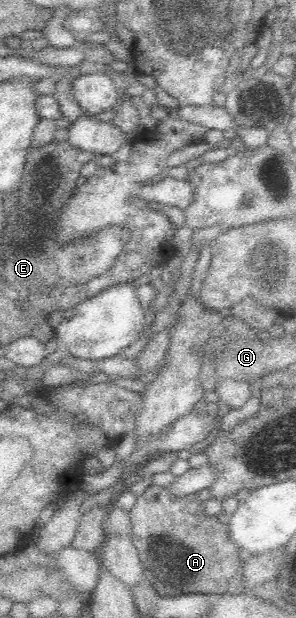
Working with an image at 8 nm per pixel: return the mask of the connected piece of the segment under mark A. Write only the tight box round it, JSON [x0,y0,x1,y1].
[129,483,245,597]

